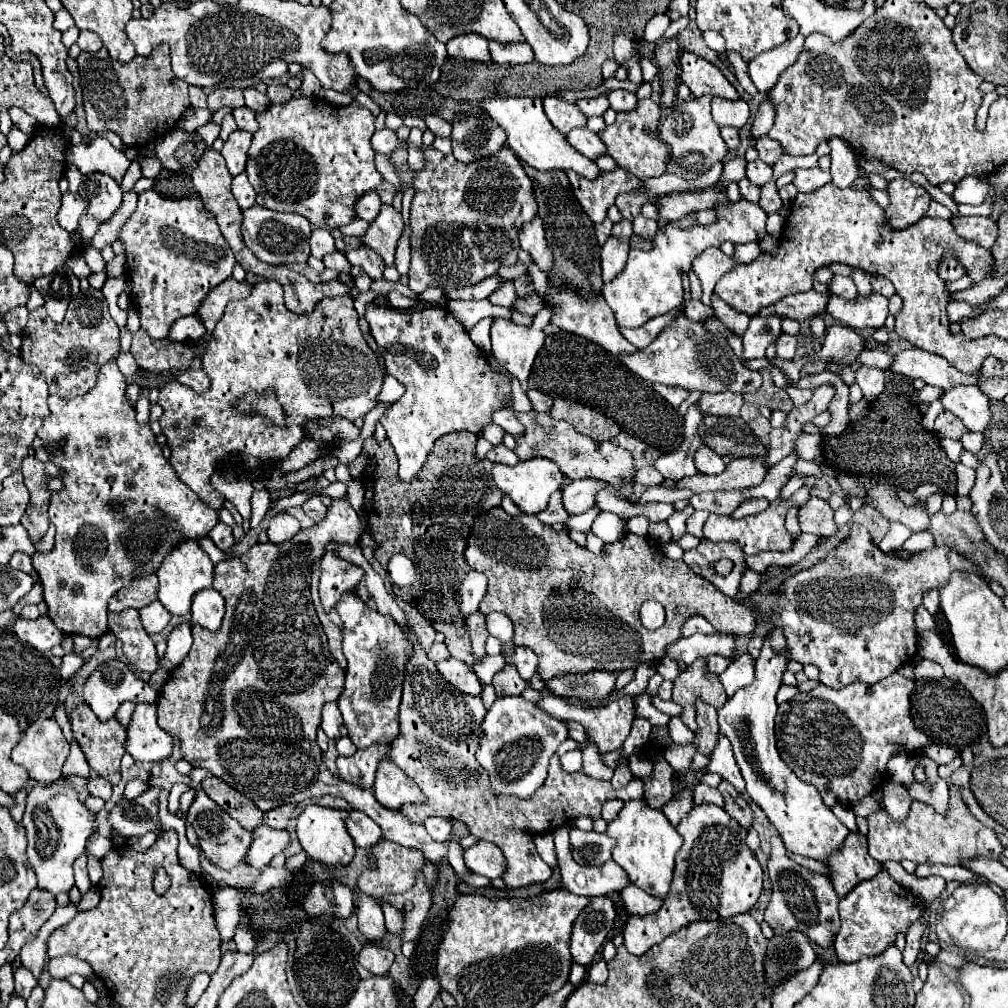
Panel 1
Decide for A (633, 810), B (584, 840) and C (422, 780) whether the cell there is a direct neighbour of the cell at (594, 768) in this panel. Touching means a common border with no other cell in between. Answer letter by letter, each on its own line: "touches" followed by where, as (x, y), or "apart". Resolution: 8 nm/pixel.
A: apart
B: apart
C: touches (593, 777)

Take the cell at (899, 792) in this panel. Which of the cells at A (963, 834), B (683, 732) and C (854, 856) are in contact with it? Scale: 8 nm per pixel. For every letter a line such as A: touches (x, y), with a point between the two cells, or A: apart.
A: touches (896, 820)
B: apart
C: apart

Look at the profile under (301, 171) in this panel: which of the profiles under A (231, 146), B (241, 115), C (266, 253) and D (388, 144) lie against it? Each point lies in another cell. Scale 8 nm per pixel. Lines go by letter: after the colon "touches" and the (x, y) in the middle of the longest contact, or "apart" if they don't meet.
A: touches (247, 152)
B: touches (257, 122)
C: touches (285, 212)
D: touches (371, 139)

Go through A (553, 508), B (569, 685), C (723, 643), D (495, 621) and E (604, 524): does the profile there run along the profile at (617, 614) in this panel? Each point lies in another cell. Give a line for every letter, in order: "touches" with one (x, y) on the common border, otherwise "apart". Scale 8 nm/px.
A: touches (541, 521)
B: touches (583, 672)
C: touches (670, 646)
D: touches (509, 620)
E: touches (618, 540)

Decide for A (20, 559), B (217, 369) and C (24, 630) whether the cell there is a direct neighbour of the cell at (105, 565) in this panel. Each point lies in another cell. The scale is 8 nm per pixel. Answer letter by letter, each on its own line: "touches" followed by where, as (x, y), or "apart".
A: touches (32, 565)
B: touches (190, 488)
C: touches (55, 625)

